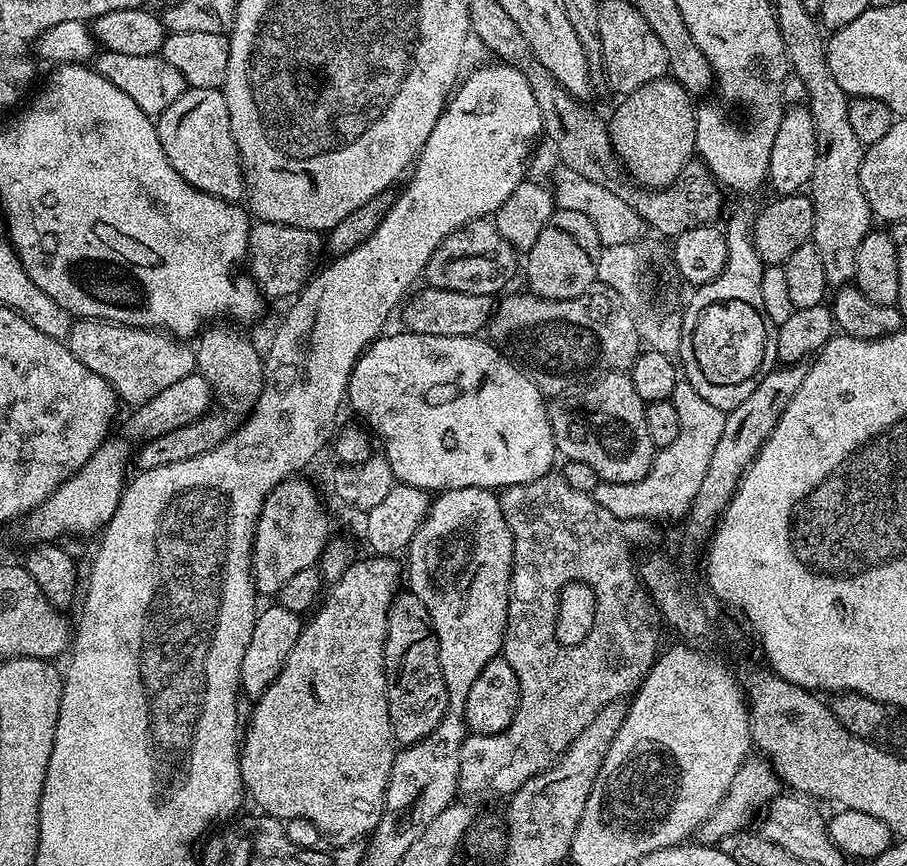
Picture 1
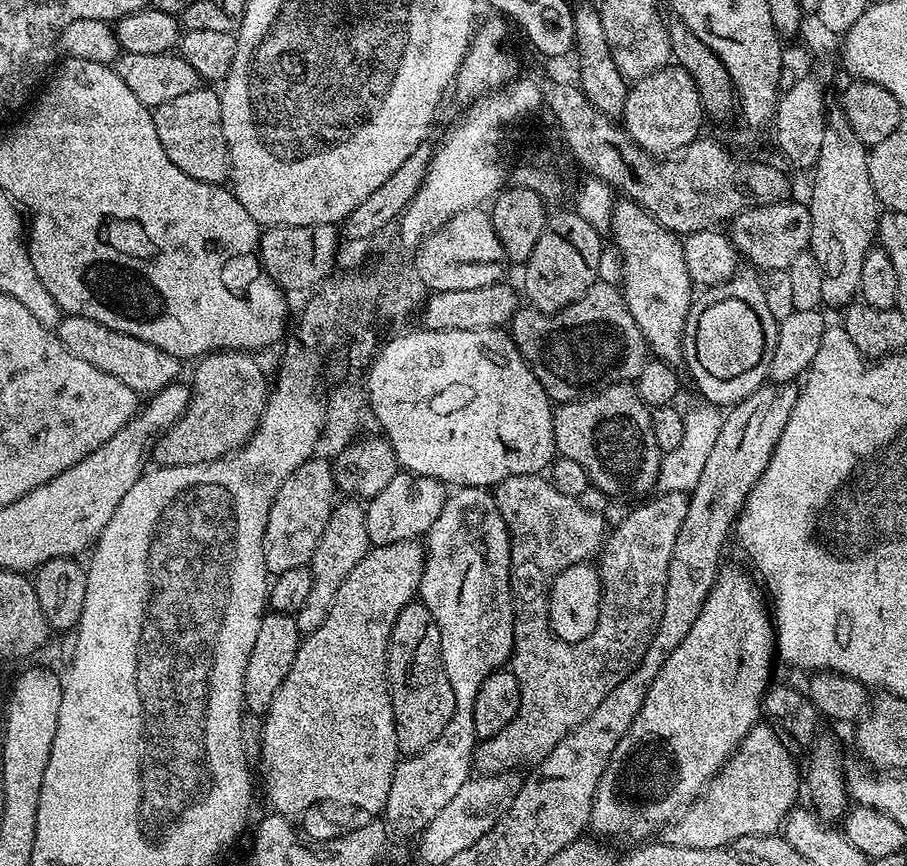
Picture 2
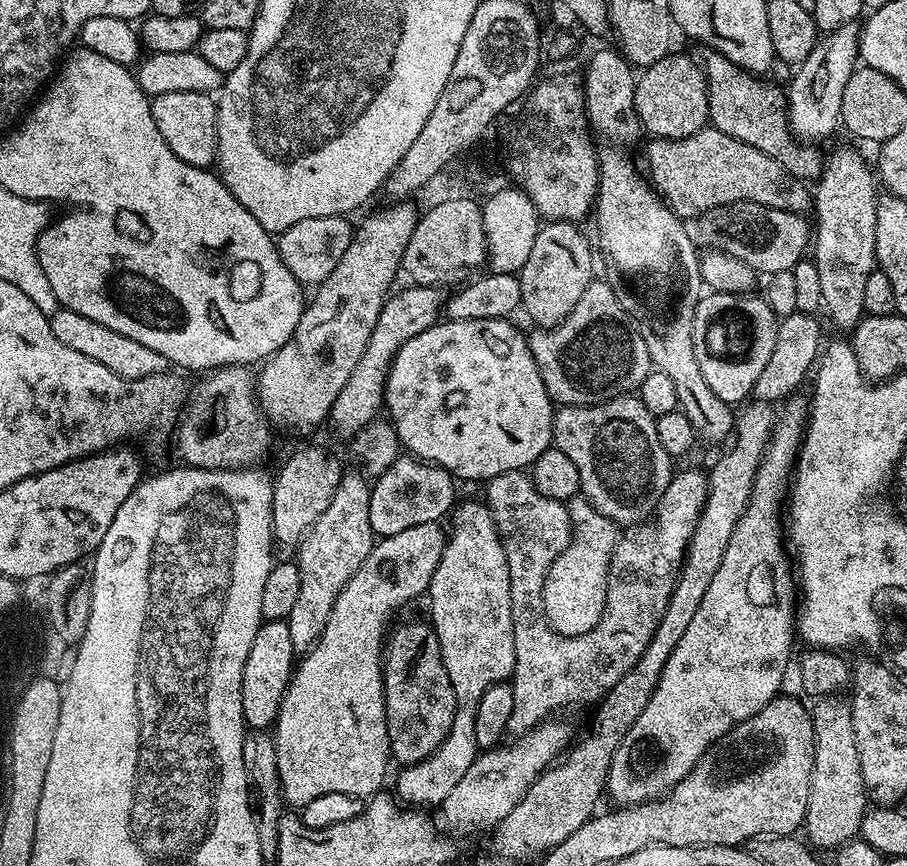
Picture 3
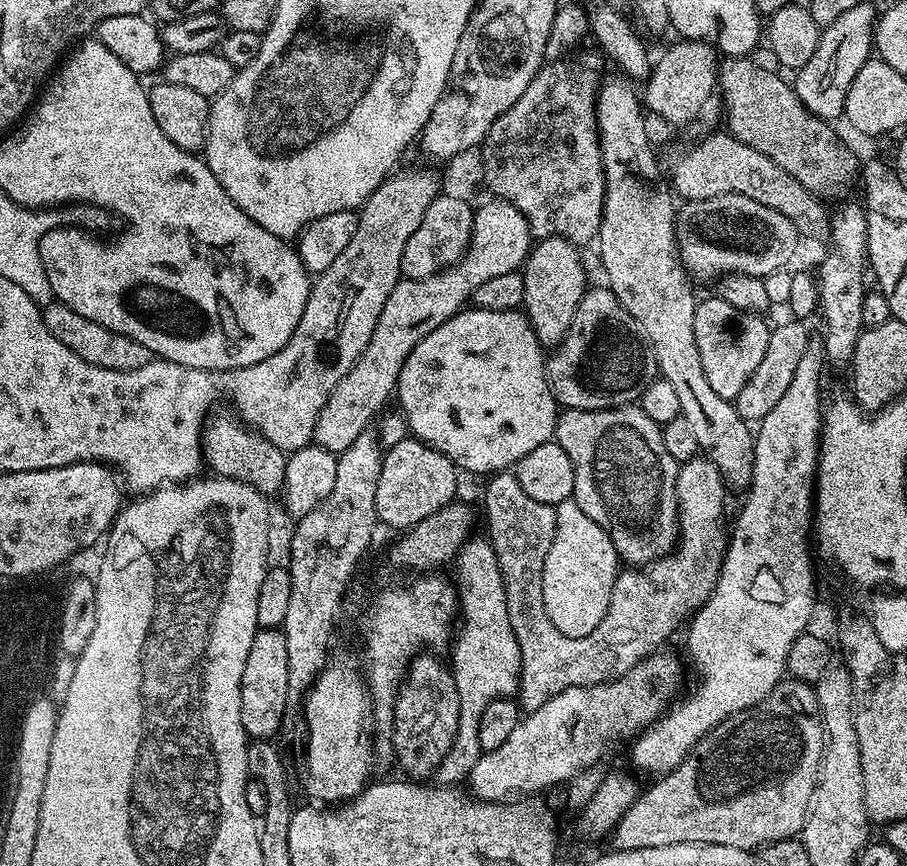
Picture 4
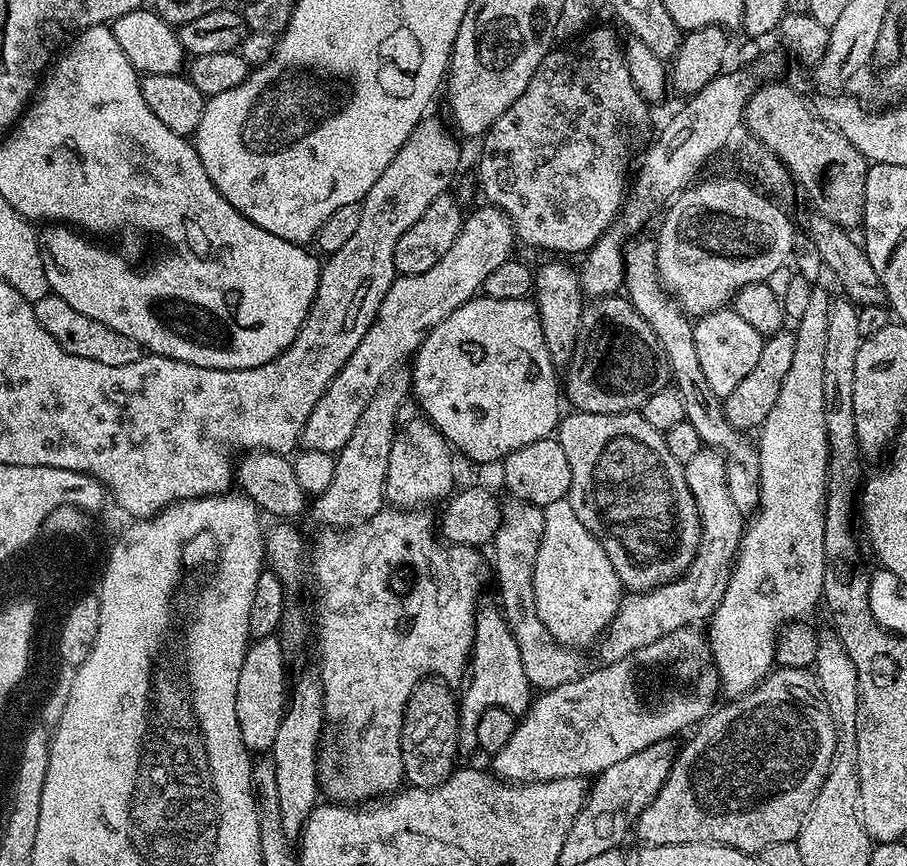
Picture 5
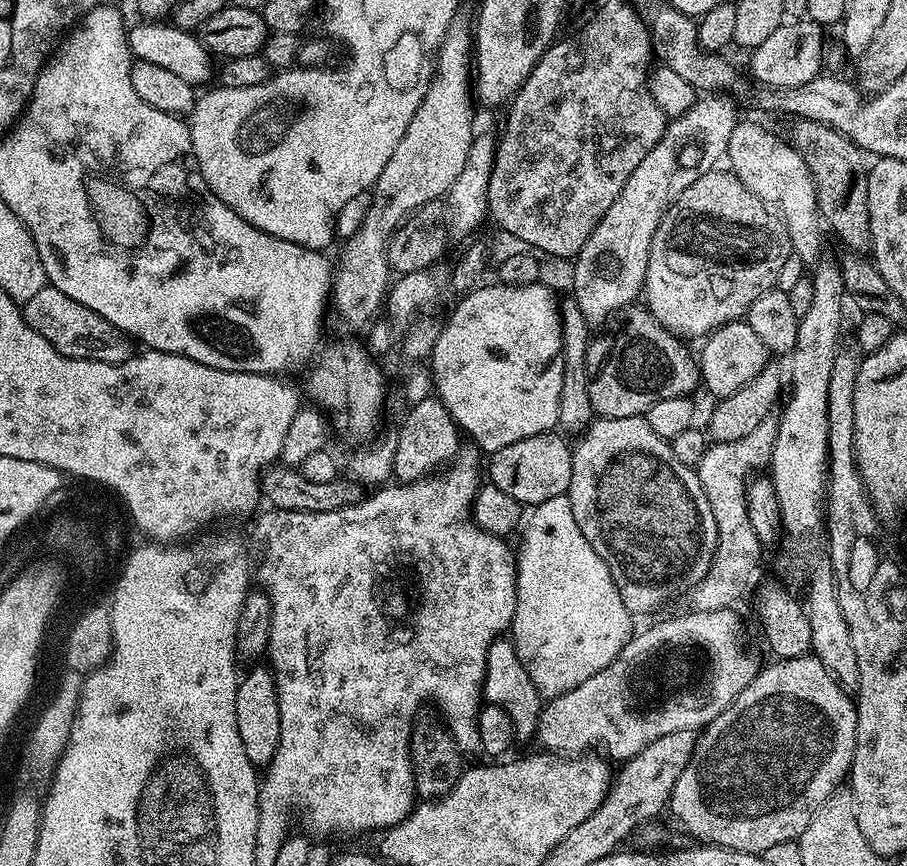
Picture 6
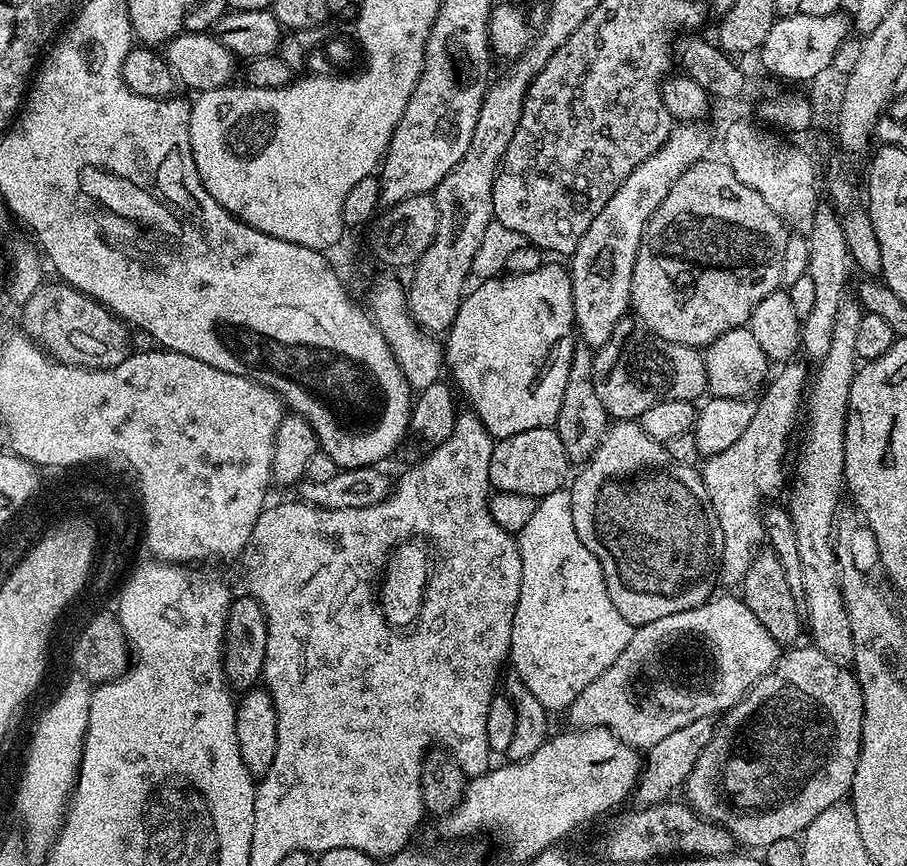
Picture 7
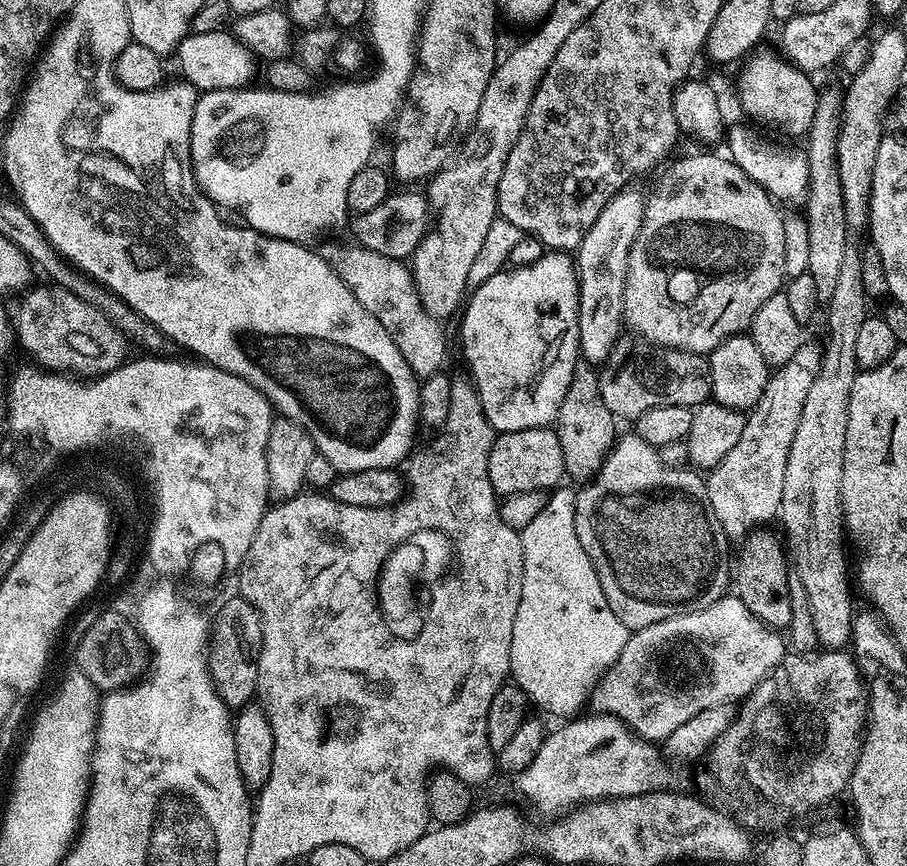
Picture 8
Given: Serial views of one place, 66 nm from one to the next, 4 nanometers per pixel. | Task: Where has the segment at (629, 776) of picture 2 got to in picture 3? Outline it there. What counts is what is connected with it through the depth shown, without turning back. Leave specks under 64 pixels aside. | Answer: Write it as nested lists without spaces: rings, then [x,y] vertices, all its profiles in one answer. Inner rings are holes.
[[[793,394],[779,409],[768,448],[756,471],[748,509],[742,514],[738,526],[734,526],[730,546],[726,546],[726,554],[722,554],[722,562],[714,578],[710,578],[710,586],[706,586],[706,594],[690,626],[686,626],[686,634],[682,634],[678,646],[674,646],[674,654],[670,654],[650,702],[646,702],[646,710],[638,714],[634,726],[630,726],[610,762],[606,796],[613,800],[613,805],[645,804],[668,795],[668,791],[678,786],[708,749],[734,725],[758,714],[762,706],[781,695],[784,671],[792,656],[792,636],[794,640],[798,615],[798,584],[782,539],[782,503],[804,438],[809,407],[805,397],[803,400],[800,394]]]

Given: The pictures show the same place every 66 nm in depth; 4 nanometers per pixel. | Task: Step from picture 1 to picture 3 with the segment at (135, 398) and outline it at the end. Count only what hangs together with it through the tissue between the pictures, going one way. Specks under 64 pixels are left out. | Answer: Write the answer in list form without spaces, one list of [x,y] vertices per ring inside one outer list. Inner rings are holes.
[[[57,307],[50,316],[50,330],[58,342],[70,346],[70,350],[78,350],[78,354],[86,354],[86,358],[94,358],[94,362],[102,362],[102,366],[114,370],[122,378],[137,380],[150,374],[158,374],[169,367],[166,358],[150,346],[142,346],[142,342],[134,342],[134,338],[126,338],[126,334],[118,334],[118,330],[110,330],[110,326],[102,326],[102,322],[94,322],[83,314],[74,314],[74,310]]]

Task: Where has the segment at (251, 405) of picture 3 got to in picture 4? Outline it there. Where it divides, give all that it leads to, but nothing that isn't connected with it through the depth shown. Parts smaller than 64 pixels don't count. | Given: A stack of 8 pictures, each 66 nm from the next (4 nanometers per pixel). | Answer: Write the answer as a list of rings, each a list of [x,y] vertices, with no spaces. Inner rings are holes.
[[[213,415],[202,429],[204,462],[215,475],[226,480],[237,480],[254,486],[263,496],[272,498],[284,487],[286,478],[286,453],[278,450],[261,432],[248,427],[239,416]]]

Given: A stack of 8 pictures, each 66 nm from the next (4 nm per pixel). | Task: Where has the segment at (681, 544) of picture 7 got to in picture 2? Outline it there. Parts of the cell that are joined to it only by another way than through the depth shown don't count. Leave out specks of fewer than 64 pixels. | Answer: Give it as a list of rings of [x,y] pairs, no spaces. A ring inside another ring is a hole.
[[[631,383],[609,384],[581,399],[561,403],[552,417],[552,429],[557,453],[578,462],[578,466],[586,470],[591,487],[609,497],[615,498],[623,492],[643,497],[653,491],[652,487],[657,487],[662,453],[658,450],[658,442],[654,442],[654,430],[650,430],[650,409],[638,398]]]

